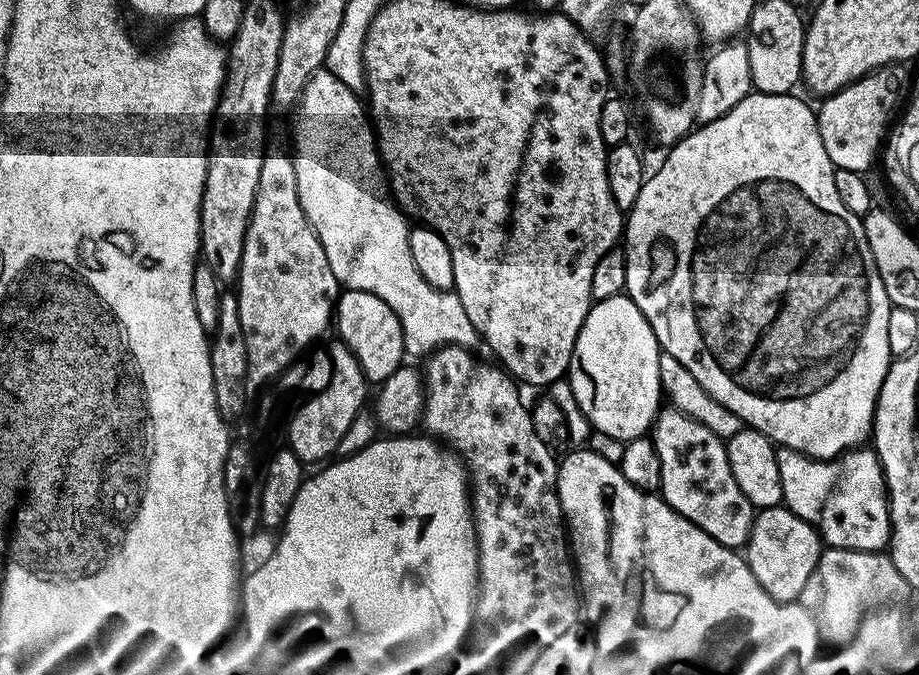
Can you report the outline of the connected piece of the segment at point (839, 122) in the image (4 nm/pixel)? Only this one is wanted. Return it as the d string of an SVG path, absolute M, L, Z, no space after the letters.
M895 64L867 72L862 78L853 81L845 88L838 89L832 95L823 97L821 108L816 112L816 121L820 127L822 146L830 158L832 167L842 170L854 170L867 173L876 151L881 151L885 139L884 127L900 100L900 71Z

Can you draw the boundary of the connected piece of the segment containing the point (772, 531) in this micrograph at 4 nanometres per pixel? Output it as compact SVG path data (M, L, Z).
M791 507L761 508L753 515L746 559L762 590L766 590L766 594L770 594L770 598L779 604L799 601L810 574L814 574L814 566L818 566L821 551L821 533Z

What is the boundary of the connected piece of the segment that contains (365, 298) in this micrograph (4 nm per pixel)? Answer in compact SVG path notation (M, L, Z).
M344 290L339 293L334 305L334 328L340 331L344 344L350 356L360 366L363 379L373 380L376 386L384 383L394 370L398 370L405 363L404 335L402 322L382 298L369 292L353 292Z

